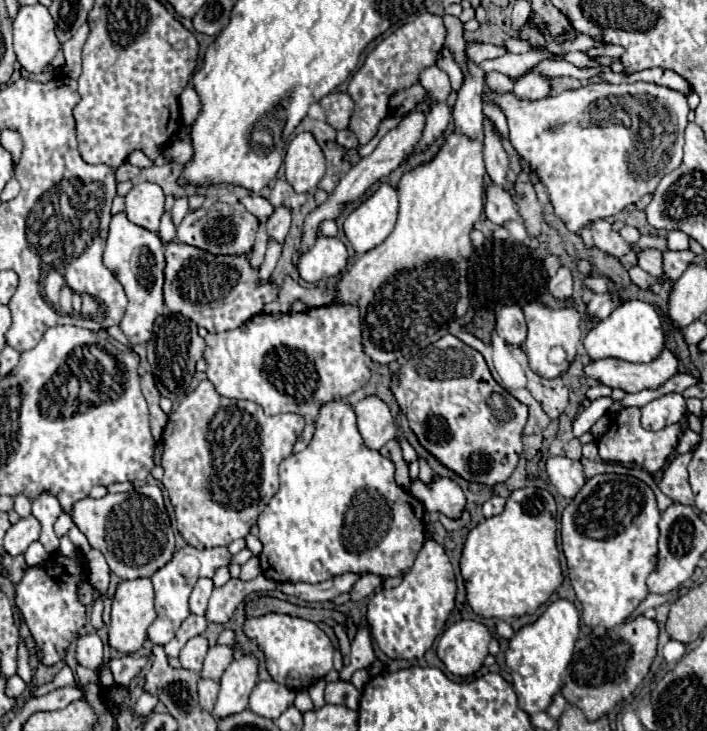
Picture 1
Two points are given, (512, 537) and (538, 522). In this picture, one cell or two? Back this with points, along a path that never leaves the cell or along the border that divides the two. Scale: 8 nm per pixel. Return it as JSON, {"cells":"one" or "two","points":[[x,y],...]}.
{"cells":"one","points":[[527,530]]}

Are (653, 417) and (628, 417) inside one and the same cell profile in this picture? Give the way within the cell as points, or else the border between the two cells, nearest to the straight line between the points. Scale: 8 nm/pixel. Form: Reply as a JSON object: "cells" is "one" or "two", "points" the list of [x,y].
{"cells":"two","points":[[640,407],[640,421],[645,430],[657,431],[662,430],[663,428],[670,426],[671,424],[676,424],[677,422],[681,423]]}

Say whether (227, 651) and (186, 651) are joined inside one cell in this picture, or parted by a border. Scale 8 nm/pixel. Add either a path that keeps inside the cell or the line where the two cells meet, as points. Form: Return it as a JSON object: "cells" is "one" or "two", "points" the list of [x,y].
{"cells":"two","points":[[199,675],[199,672],[201,672],[201,668],[203,668],[203,662],[207,657],[207,652],[209,651],[211,643]]}

